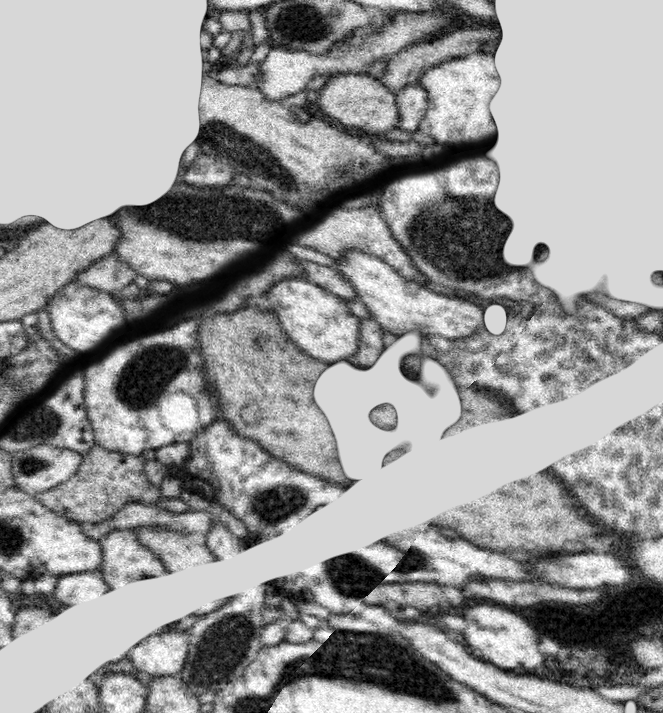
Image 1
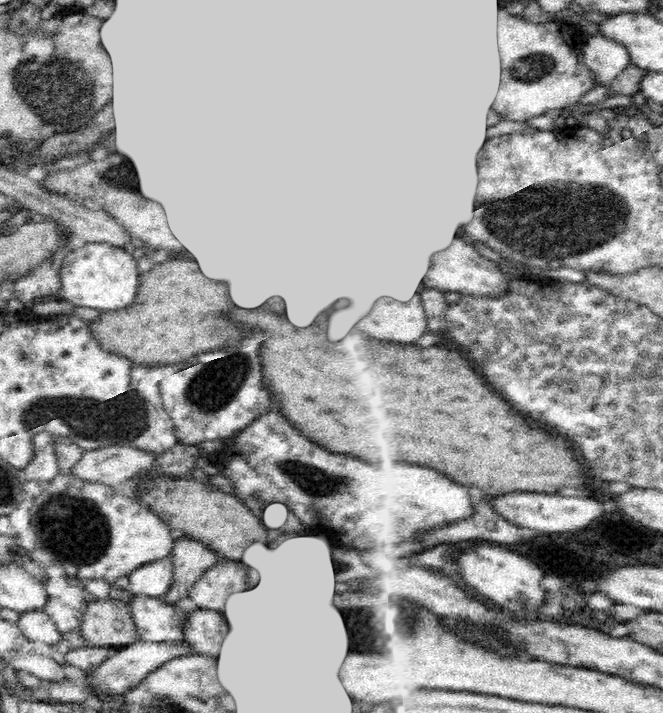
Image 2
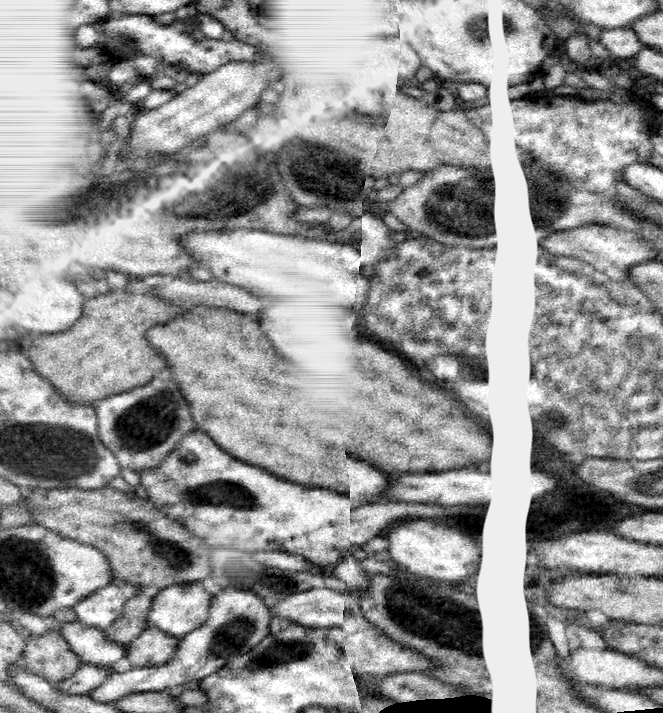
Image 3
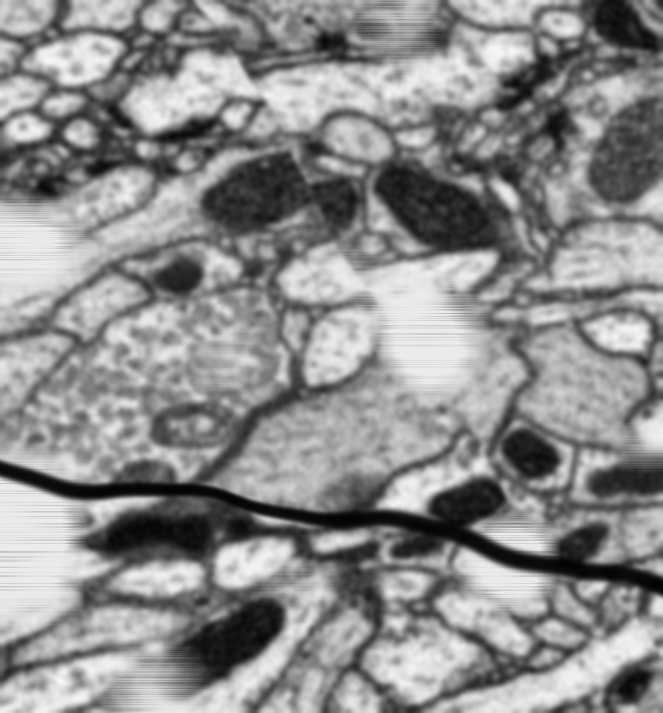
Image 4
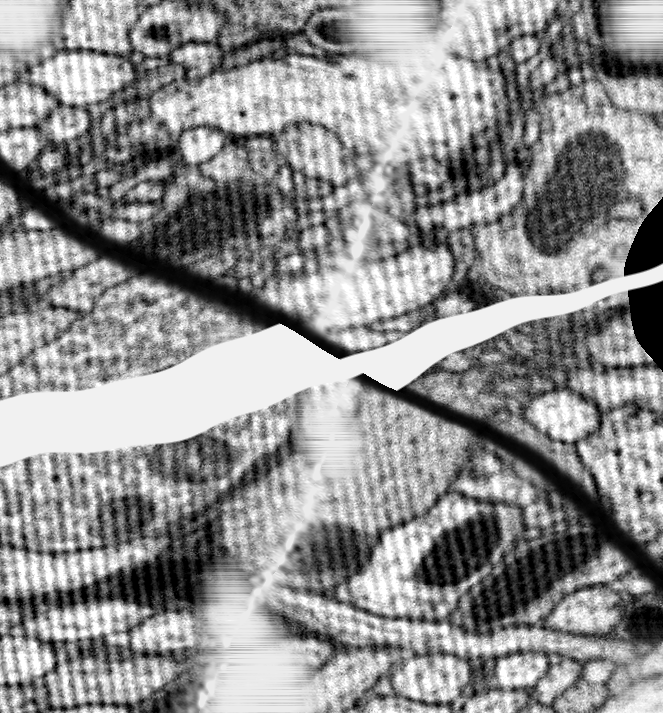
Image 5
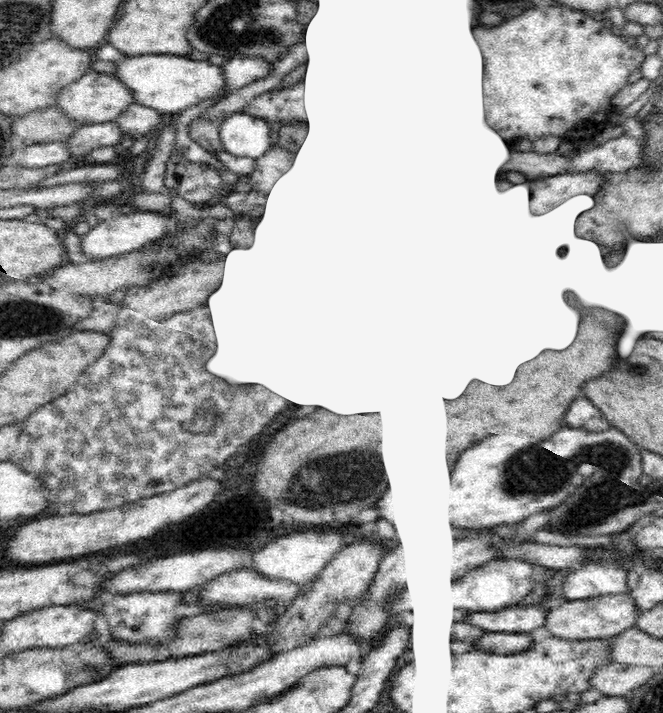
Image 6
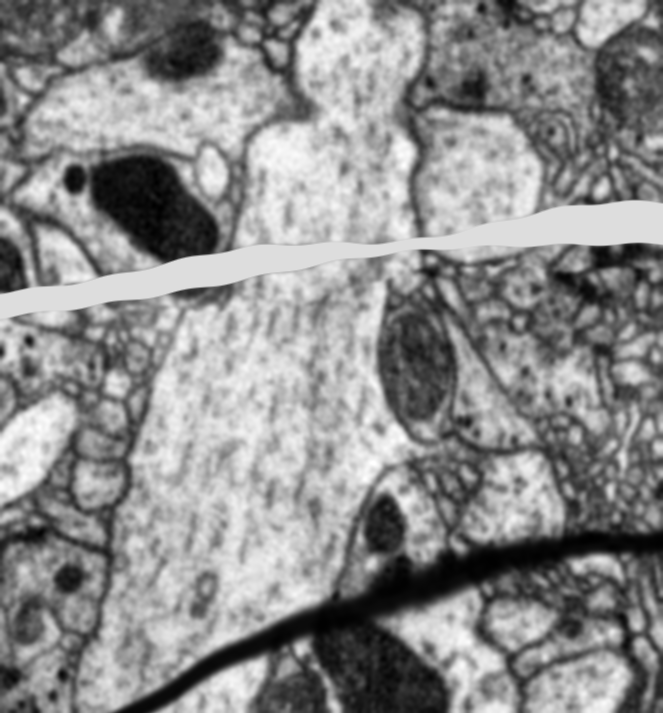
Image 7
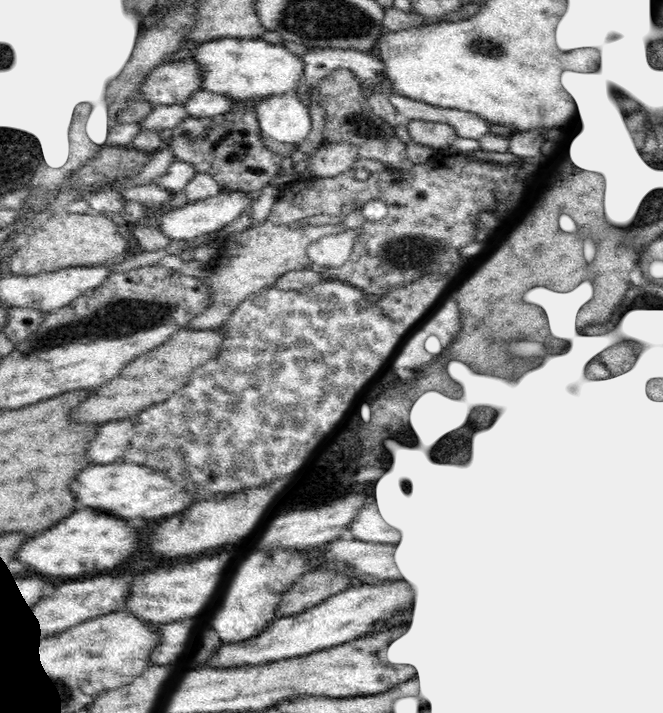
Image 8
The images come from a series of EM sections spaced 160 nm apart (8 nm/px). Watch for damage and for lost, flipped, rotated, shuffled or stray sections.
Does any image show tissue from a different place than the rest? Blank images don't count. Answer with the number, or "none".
7

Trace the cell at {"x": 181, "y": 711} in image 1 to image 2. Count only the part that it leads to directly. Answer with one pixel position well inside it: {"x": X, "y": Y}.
{"x": 208, "y": 631}

